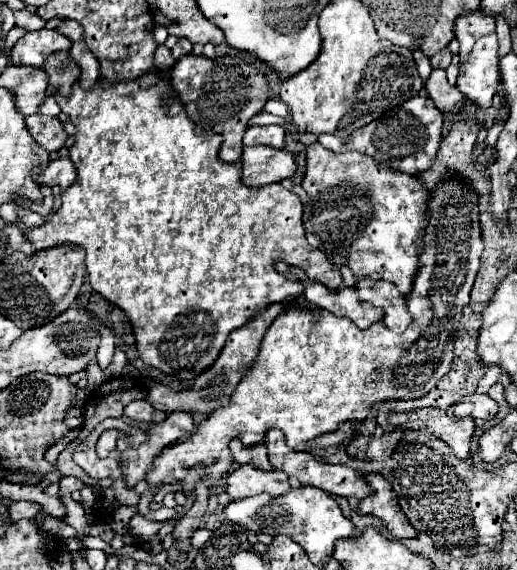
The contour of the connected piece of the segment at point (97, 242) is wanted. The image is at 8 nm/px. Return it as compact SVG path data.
M145 73L137 81L127 81L127 83L99 81L89 91L83 91L79 87L79 83L75 83L69 97L61 97L57 93L55 99L57 99L61 111L71 119L71 123L77 129L77 133L73 135L75 143L69 147L69 159L77 167L77 179L71 187L67 187L61 193L63 203L61 203L59 211L51 213L47 217L47 221L43 223L43 227L35 227L35 231L29 231L27 239L31 241L31 245L37 251L41 251L41 249L45 251L49 247L57 247L63 243L73 243L73 245L79 245L87 251L87 273L89 273L91 287L99 295L103 295L109 303L113 303L121 311L125 311L125 315L129 317L129 321L133 325L137 351L147 365L157 367L163 373L175 375L177 379L183 379L183 381L191 381L197 375L201 375L201 371L209 369L215 363L215 359L219 357L219 353L227 341L227 335L233 329L243 327L249 319L253 319L265 307L269 307L273 303L293 301L297 297L297 295L279 295L279 273L275 269L277 261L283 261L287 265L295 265L295 267L303 269L309 279L319 281L333 291L337 291L341 287L339 269L327 259L327 255L323 255L323 251L313 249L305 239L305 229L303 229L303 221L301 221L301 215L303 215L301 199L295 193L291 193L289 189L281 187L279 183L258 188L245 187L241 183L241 165L237 165L237 163L229 165L217 157L219 145L221 145L221 135L205 133L203 129L197 129L197 125L187 117L169 79L165 79L163 75Z

